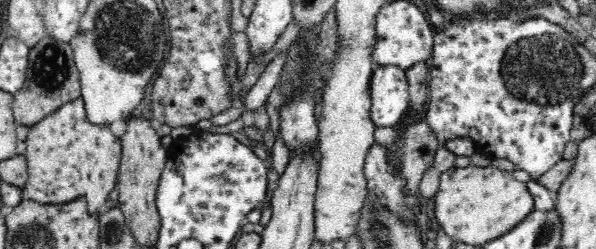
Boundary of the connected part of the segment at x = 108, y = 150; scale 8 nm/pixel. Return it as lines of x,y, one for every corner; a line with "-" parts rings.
80,96
77,100
63,105
54,114
50,114
41,122
33,124
29,128
28,138
25,141
27,152
27,172
29,174
26,186
23,188
25,198
46,205
49,203
68,203
76,198
84,198
90,215
99,215
106,207
106,198
118,180
118,170
122,156
121,140
112,134
110,127
106,125
90,124
88,121
84,100

